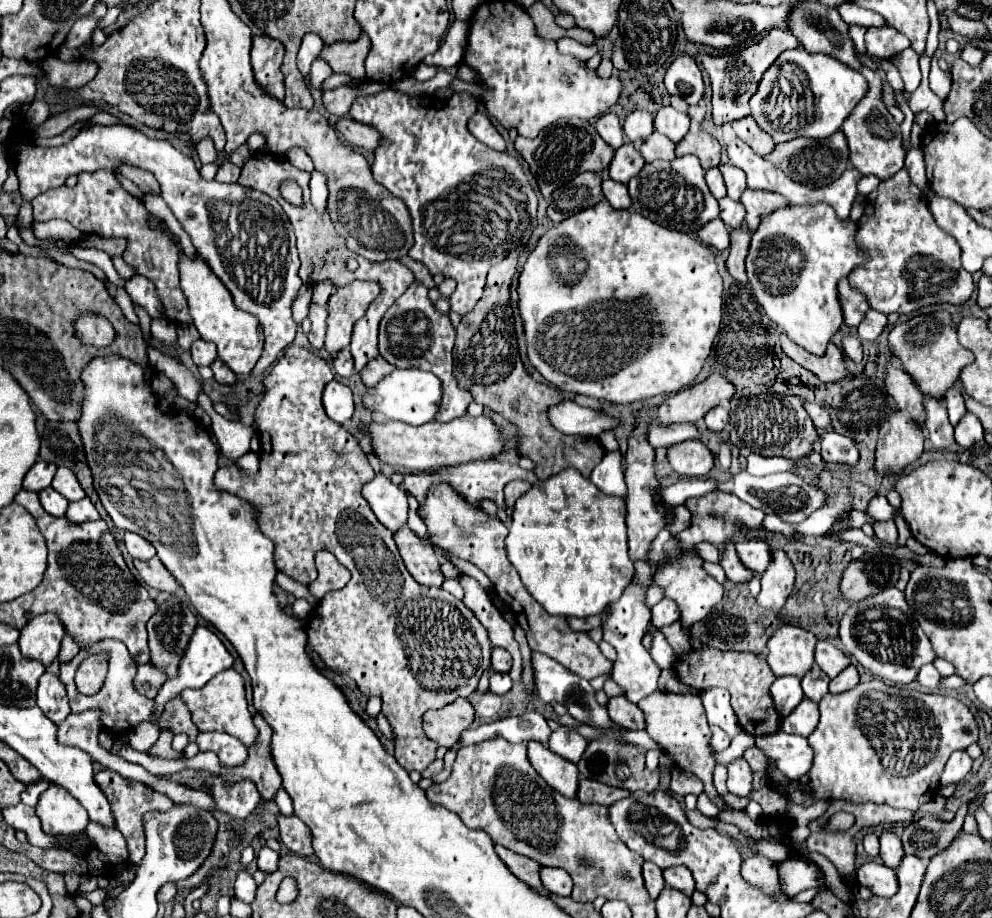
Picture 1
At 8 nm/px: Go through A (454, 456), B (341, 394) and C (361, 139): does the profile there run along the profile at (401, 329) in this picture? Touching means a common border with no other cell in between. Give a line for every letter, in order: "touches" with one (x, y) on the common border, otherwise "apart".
A: touches (451, 420)
B: apart
C: apart

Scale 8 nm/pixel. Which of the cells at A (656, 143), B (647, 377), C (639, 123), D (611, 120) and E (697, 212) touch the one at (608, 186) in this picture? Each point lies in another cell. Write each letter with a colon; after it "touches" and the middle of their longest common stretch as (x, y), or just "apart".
A: apart
B: touches (614, 207)
C: apart
D: apart
E: touches (629, 196)

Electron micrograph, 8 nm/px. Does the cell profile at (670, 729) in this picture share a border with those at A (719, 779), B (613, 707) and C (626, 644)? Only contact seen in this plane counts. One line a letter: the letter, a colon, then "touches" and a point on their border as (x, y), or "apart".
A: touches (712, 781)
B: touches (643, 714)
C: touches (646, 695)

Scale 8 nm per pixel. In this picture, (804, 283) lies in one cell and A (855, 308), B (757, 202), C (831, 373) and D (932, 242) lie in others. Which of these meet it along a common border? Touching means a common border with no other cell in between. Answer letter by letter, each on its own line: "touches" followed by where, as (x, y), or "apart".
A: touches (838, 298)
B: touches (767, 215)
C: touches (804, 347)
D: touches (860, 250)

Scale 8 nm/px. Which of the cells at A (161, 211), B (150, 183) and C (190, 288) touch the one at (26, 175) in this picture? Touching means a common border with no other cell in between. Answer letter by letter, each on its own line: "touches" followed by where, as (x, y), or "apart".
A: touches (179, 222)
B: touches (143, 169)
C: touches (237, 307)

